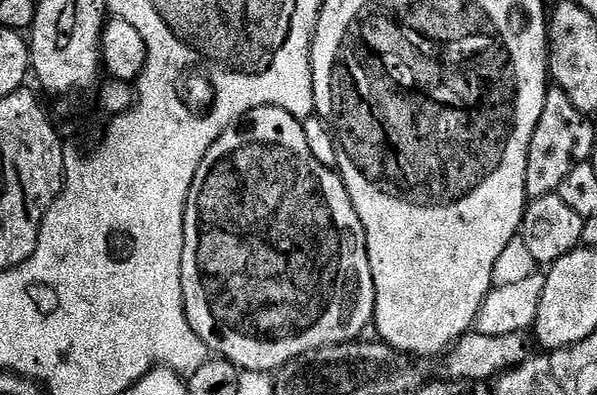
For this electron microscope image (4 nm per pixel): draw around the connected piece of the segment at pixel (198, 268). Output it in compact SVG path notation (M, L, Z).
M259 107L239 119L230 129L226 129L222 133L222 137L218 137L218 141L214 141L214 145L206 153L206 157L202 161L202 165L198 169L198 173L194 177L194 185L188 194L188 204L184 210L184 252L182 253L182 293L184 294L184 308L186 309L186 317L190 321L190 325L194 329L194 333L198 333L198 337L208 346L209 352L215 353L221 359L229 359L235 367L239 367L241 371L267 371L275 373L284 367L291 359L296 359L299 355L304 355L308 351L317 351L319 347L329 347L335 343L350 343L361 338L360 335L364 330L369 330L370 324L373 322L376 313L376 290L374 289L374 277L370 273L370 257L368 256L368 242L366 241L366 233L362 221L358 217L358 213L354 209L354 205L350 201L350 193L346 189L343 179L333 168L322 165L322 161L318 161L318 157L314 157L314 153L310 153L310 145L306 142L306 133L304 132L304 124L299 119L295 119L290 113L286 113L277 107Z

